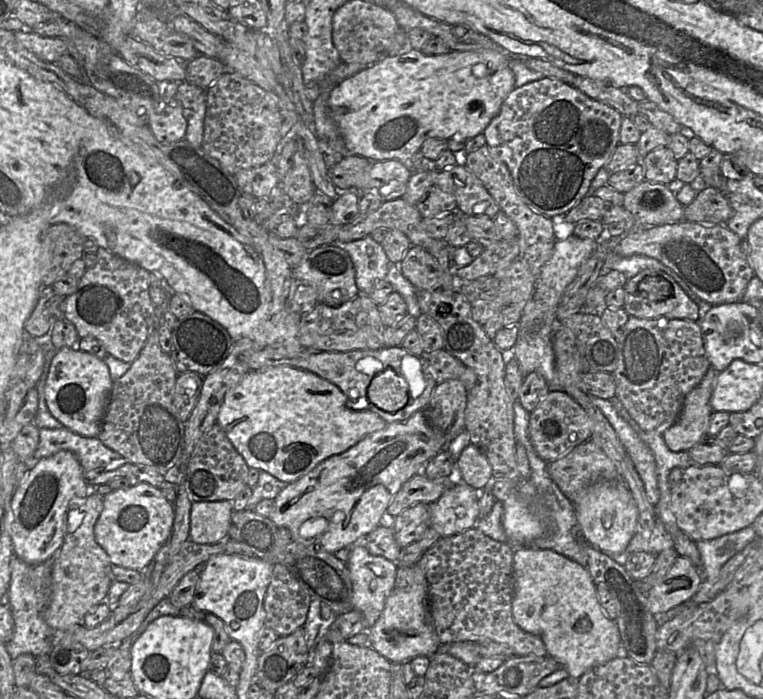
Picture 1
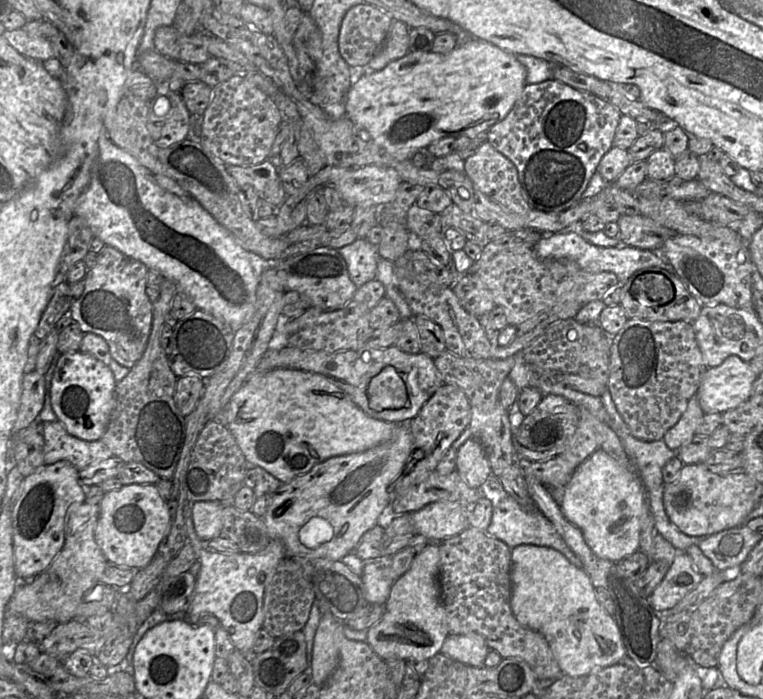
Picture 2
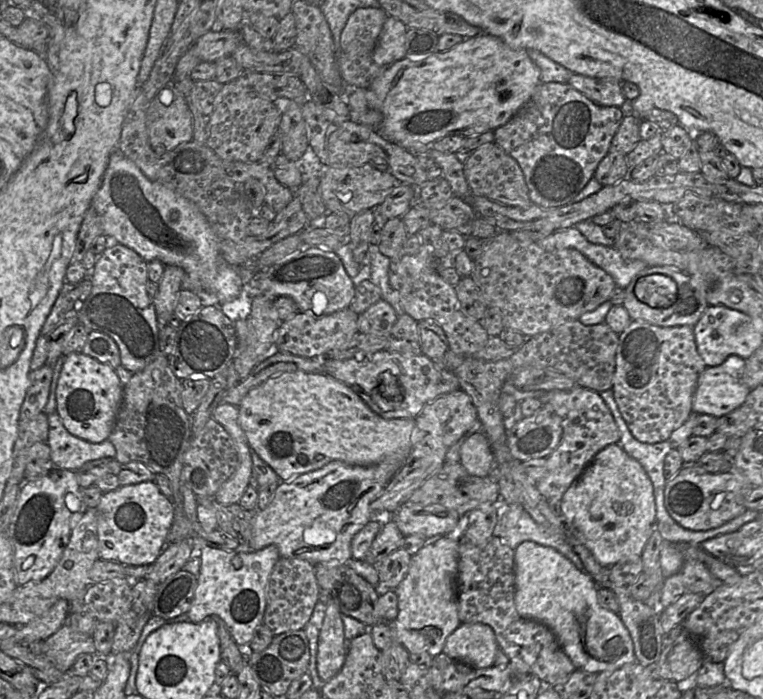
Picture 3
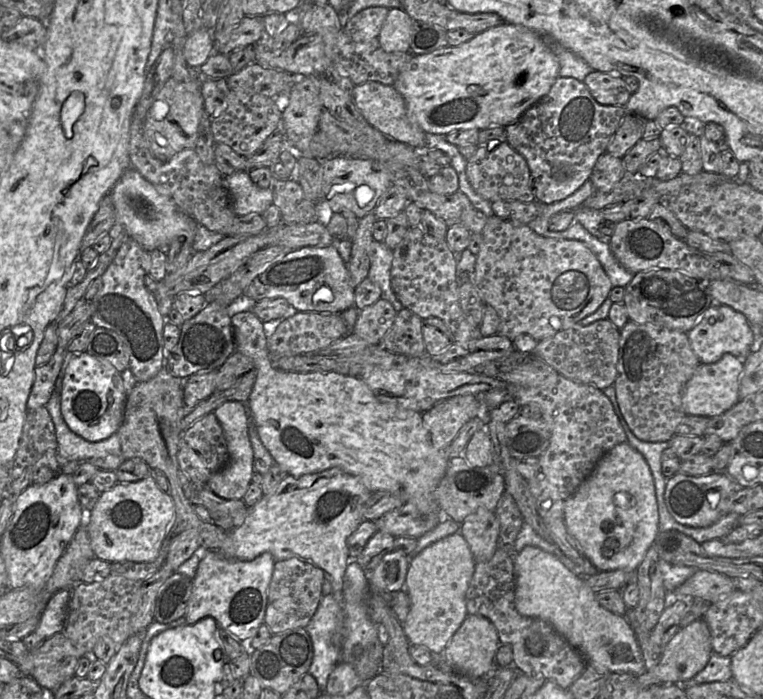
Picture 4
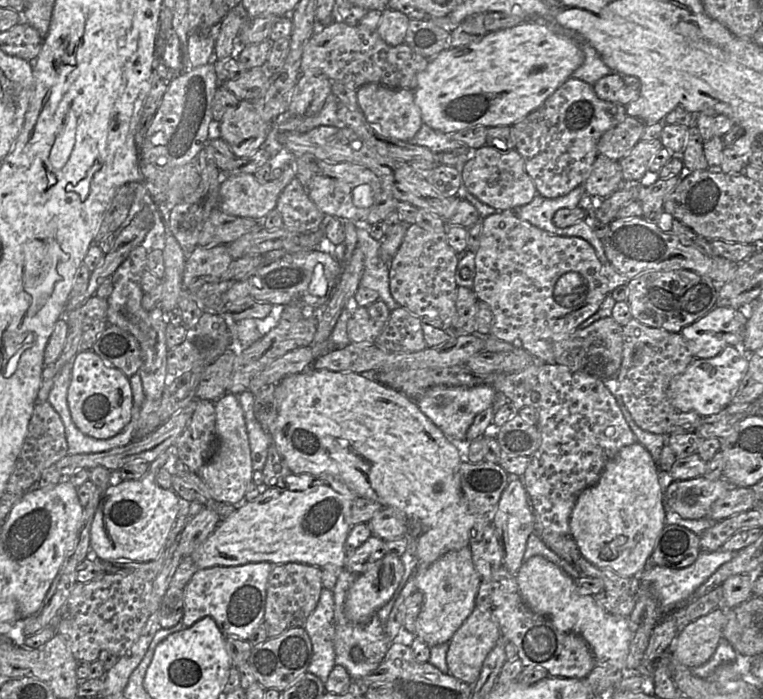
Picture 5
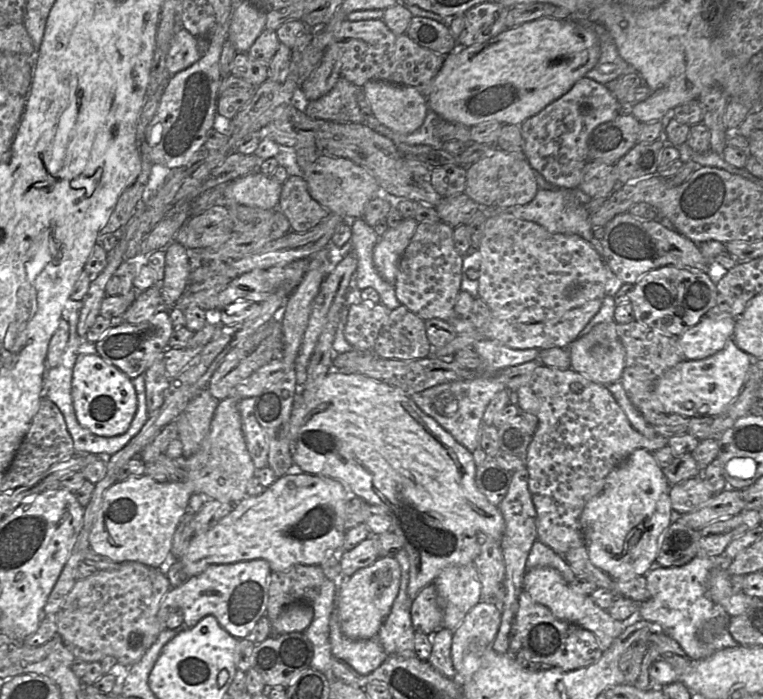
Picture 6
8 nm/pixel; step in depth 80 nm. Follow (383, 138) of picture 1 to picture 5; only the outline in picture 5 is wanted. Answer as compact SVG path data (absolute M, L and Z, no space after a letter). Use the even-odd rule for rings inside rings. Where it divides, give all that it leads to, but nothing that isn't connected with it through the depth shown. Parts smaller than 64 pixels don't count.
M525 21L514 27L488 32L481 40L462 47L451 47L429 59L425 70L417 76L417 86L413 90L414 100L419 107L422 122L432 129L443 133L454 133L458 130L475 127L512 126L532 111L539 108L545 100L552 95L584 61L584 53L577 41L559 32L559 28L551 21Z

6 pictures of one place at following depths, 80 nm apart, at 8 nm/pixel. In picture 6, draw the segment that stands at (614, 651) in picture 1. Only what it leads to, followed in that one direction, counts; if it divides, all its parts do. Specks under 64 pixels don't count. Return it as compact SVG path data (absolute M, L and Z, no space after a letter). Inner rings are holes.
M537 567L526 571L523 590L534 601L548 607L558 619L579 625L594 633L603 652L610 648L625 629L625 622L612 618L606 610L603 610L593 602L591 596L575 592L561 574L553 568Z

